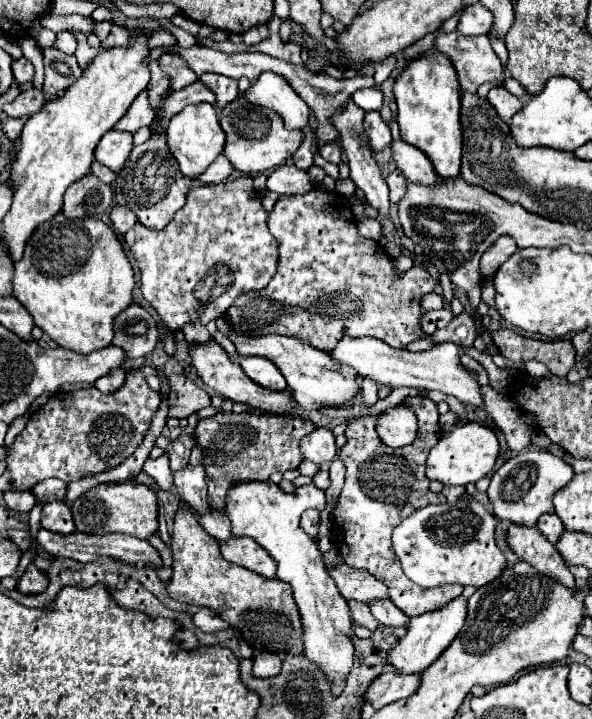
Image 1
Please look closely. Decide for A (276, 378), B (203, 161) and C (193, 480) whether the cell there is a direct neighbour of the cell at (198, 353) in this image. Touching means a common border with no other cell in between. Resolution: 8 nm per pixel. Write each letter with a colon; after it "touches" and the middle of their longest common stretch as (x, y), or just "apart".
A: touches (255, 382)
B: apart
C: apart

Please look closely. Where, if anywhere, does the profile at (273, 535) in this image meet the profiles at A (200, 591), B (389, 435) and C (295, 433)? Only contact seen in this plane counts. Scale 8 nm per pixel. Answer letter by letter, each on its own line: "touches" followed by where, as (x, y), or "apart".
A: touches (294, 601)
B: apart
C: touches (238, 483)

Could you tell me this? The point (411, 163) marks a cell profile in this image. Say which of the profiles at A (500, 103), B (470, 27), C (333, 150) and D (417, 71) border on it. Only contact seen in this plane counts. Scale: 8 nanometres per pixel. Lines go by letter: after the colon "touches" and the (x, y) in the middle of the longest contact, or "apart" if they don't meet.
A: apart
B: apart
C: apart
D: touches (425, 155)

